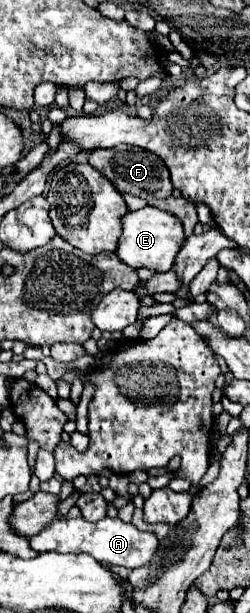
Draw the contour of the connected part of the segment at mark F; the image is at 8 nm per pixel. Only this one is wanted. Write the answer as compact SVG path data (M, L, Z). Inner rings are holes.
M117 145L117 147L111 147L111 149L95 149L89 157L89 163L101 175L105 175L117 187L119 193L127 193L127 195L143 197L143 199L149 199L149 197L163 199L163 197L169 197L171 191L173 191L169 171L167 171L165 163L157 155L153 155L149 151L143 151L139 147Z

